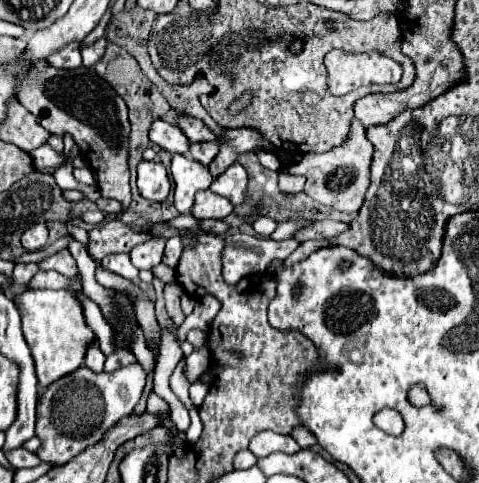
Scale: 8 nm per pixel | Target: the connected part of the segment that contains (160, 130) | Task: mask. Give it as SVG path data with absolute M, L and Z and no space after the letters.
M156 119L150 127L150 141L154 145L158 145L160 149L166 149L168 153L186 153L188 151L188 139L184 137L184 133L172 125L166 123L162 119Z

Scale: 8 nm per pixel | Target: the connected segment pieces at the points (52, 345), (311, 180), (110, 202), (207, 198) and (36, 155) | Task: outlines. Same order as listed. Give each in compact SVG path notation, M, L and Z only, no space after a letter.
M28 289L14 297L14 303L22 317L22 333L32 351L36 363L36 377L40 387L48 387L52 381L72 373L84 363L84 351L88 339L94 337L92 329L86 327L80 303L68 291L46 291Z
M354 117L350 121L348 137L342 145L330 149L328 153L306 153L296 165L290 167L290 171L306 177L304 193L314 201L334 207L338 211L356 213L362 207L364 195L370 185L370 165L372 165L372 143L366 137L366 129Z
M98 199L96 205L98 205L100 211L104 211L104 213L108 213L108 215L124 213L124 207L122 207L118 201L114 201L114 199Z
M210 189L198 191L192 207L192 215L196 219L224 219L232 211L232 203L226 197L212 193Z
M48 143L42 145L42 147L38 147L38 149L34 149L30 153L30 157L32 157L36 169L52 169L52 167L58 167L60 161L66 159L64 151L62 153L56 153Z

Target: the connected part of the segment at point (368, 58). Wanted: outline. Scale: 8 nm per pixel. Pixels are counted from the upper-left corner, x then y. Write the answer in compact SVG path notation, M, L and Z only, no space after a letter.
M332 51L326 55L324 65L328 69L328 89L334 97L346 95L360 85L394 83L402 77L402 67L378 53L348 55Z

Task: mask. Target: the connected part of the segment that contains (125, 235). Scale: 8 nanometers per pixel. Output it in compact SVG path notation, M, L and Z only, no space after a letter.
M110 221L100 229L88 231L90 245L88 253L96 259L102 259L108 253L128 253L134 245L144 243L152 237L152 233L136 233L130 227L122 225L122 221Z

